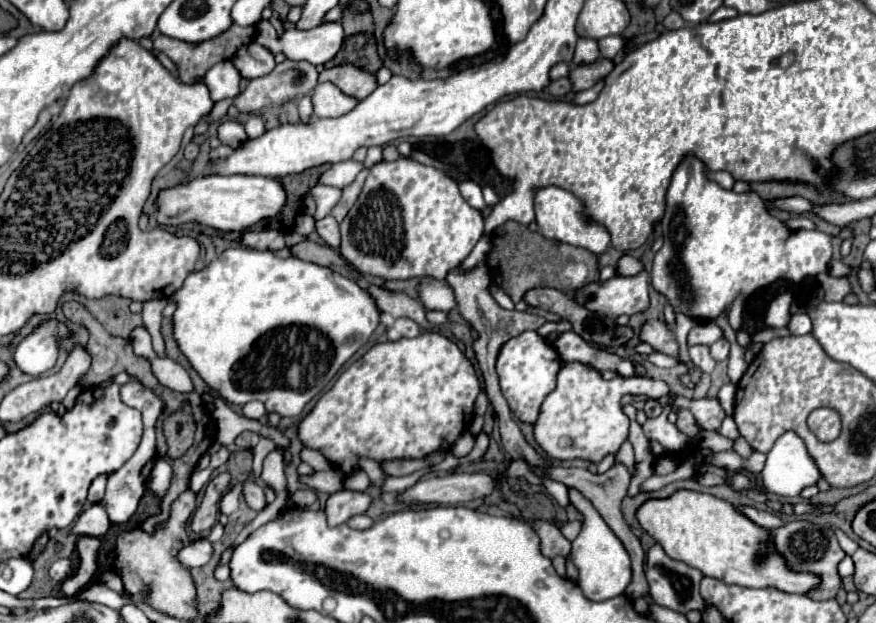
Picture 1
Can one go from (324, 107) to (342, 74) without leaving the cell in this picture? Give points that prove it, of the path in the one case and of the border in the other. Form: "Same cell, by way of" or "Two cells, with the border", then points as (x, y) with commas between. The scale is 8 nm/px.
Two cells, with the border (318, 84), (331, 82), (333, 83), (333, 85), (336, 85), (341, 91), (343, 91), (345, 95), (355, 97), (355, 99), (360, 100)

